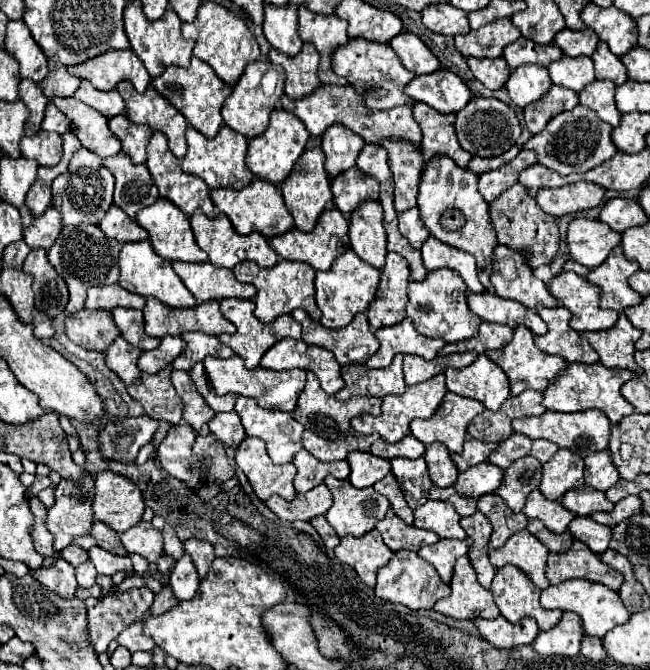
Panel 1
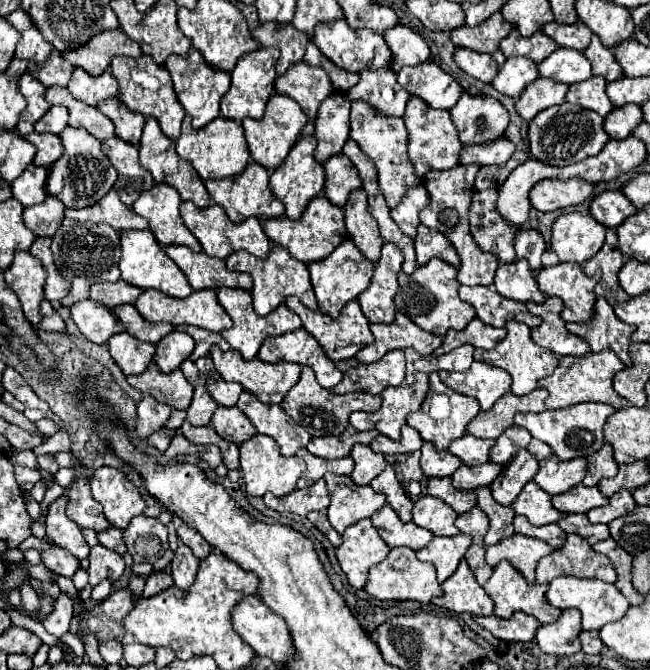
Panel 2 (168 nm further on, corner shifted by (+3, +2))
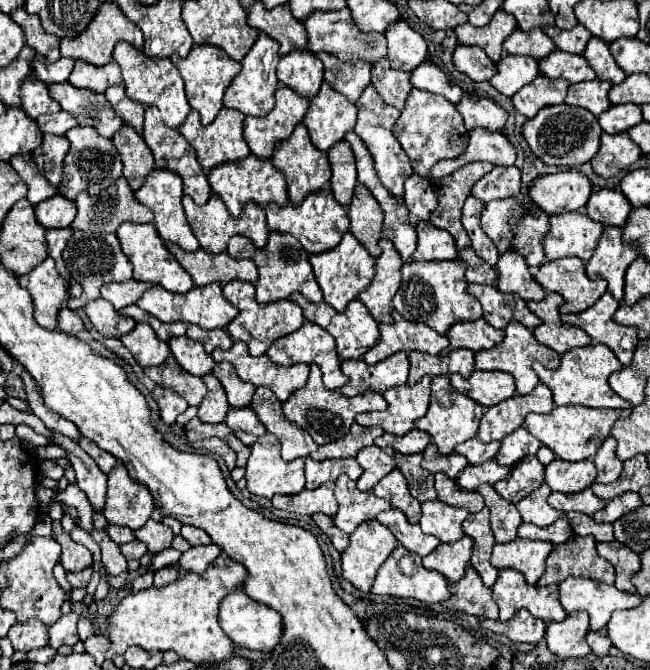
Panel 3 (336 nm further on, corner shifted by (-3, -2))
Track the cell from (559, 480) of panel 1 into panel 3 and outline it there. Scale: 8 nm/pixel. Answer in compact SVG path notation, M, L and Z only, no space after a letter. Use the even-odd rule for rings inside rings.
M554 459L548 467L546 467L546 479L544 483L552 489L552 491L560 491L560 493L578 493L584 491L586 487L590 487L596 479L596 465L594 461L586 459L586 461L562 461L562 459Z

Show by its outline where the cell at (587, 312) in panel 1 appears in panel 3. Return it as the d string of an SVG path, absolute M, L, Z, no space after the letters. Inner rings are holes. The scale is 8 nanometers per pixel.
M564 257L556 261L544 263L536 271L536 281L548 293L560 293L564 297L564 305L560 313L582 313L592 307L604 293L604 279L590 279L584 273L584 261L578 257Z

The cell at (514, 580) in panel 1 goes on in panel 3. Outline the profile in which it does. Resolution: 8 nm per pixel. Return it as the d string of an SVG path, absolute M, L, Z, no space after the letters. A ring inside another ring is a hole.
M514 569L500 571L492 593L496 605L500 607L500 621L508 621L520 609L528 609L534 617L546 623L562 621L568 615L558 601L558 585L528 585L524 575Z

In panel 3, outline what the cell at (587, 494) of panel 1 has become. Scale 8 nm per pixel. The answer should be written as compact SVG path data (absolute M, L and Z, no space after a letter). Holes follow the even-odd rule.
M584 489L580 493L574 493L574 495L564 495L564 493L552 493L548 497L548 503L562 511L562 513L568 513L568 511L580 511L580 513L586 513L586 515L594 515L596 511L604 509L606 501L602 501L600 497L596 497L592 493L592 489Z

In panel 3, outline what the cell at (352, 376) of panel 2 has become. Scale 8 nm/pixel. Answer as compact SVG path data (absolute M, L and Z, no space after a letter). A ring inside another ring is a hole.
M398 351L378 365L366 365L362 359L342 361L342 373L350 379L340 393L346 397L354 397L366 391L384 393L390 387L404 385L408 381L408 353Z

